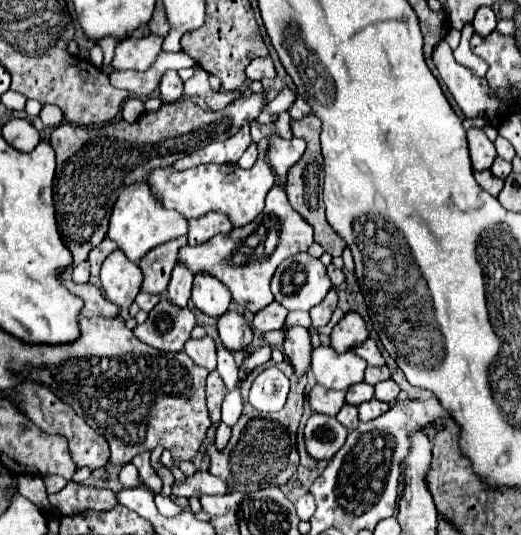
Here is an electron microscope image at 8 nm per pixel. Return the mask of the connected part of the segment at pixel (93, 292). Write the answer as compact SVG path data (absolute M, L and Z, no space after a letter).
M61 278L61 284L63 284L71 294L79 296L79 298L85 302L83 308L81 308L81 312L79 312L79 316L107 316L107 318L119 316L119 308L117 308L113 302L109 302L109 300L99 292L97 286L93 286L93 284L75 284L75 282L71 282L69 278L67 278L67 280Z

